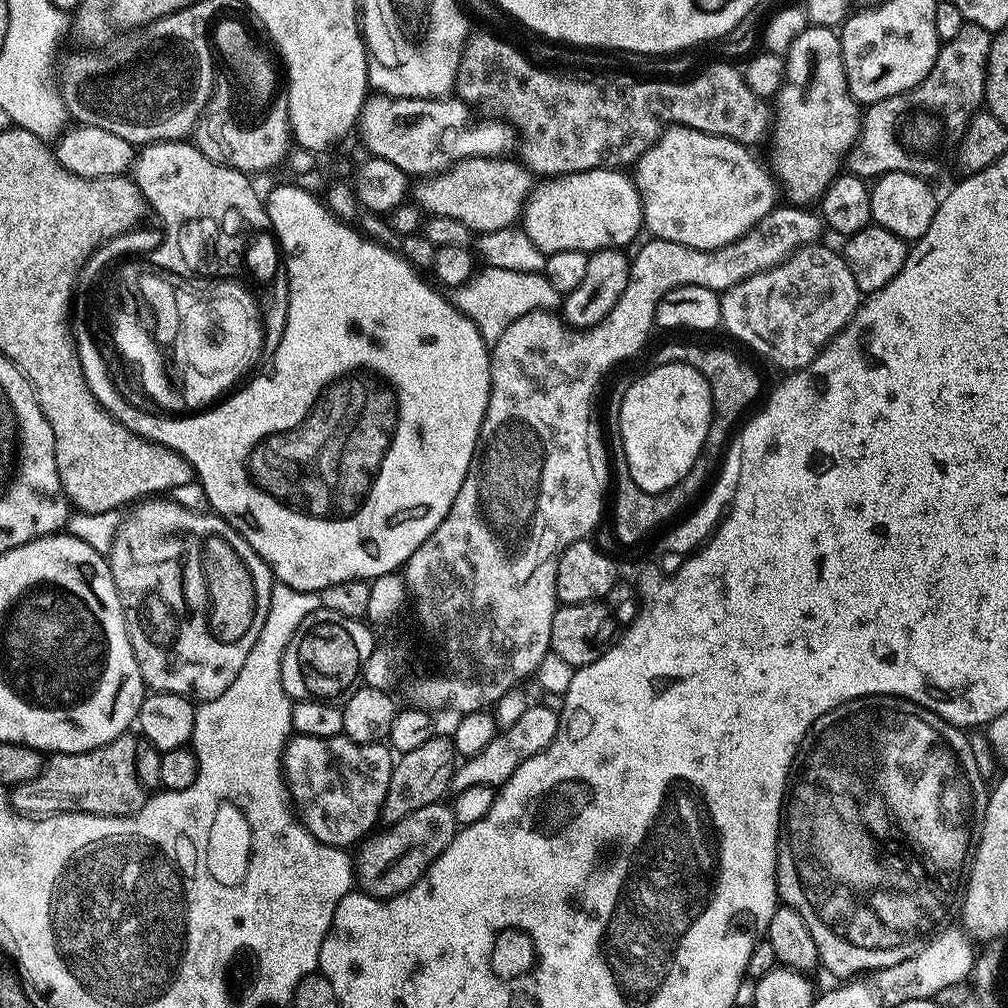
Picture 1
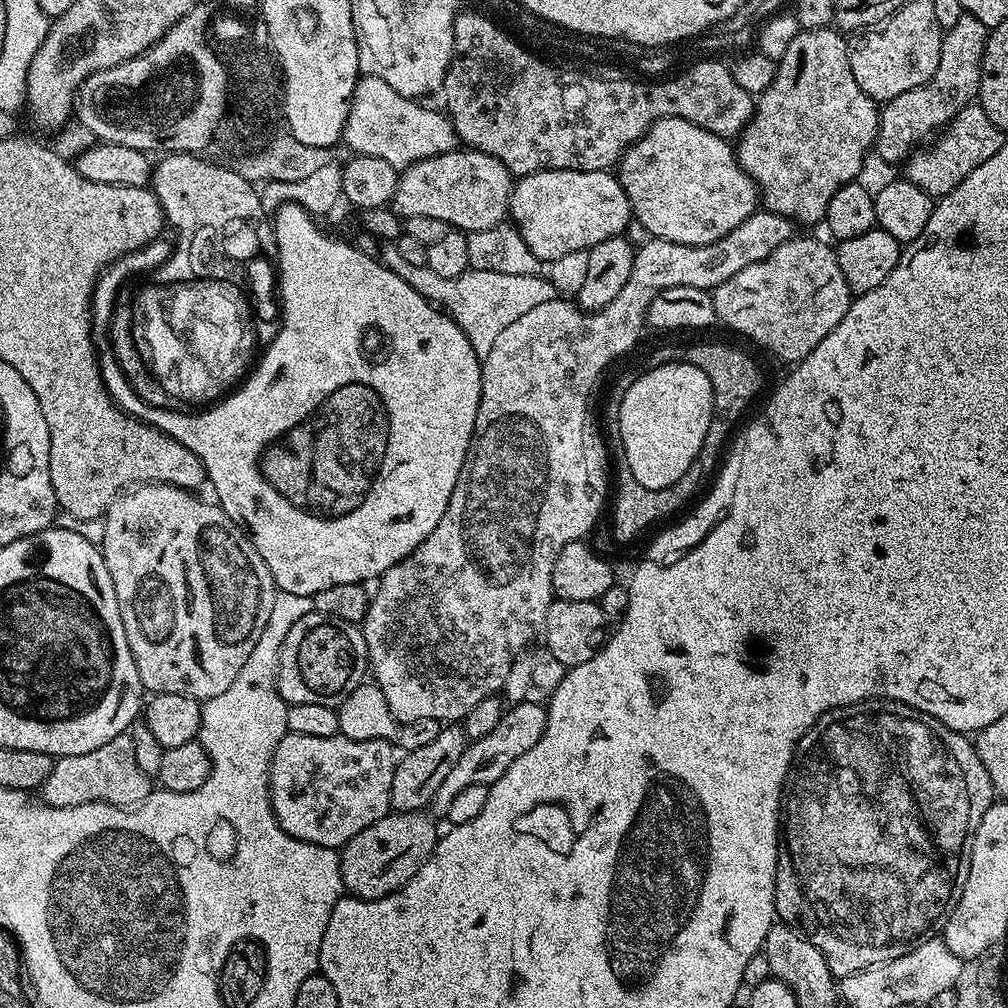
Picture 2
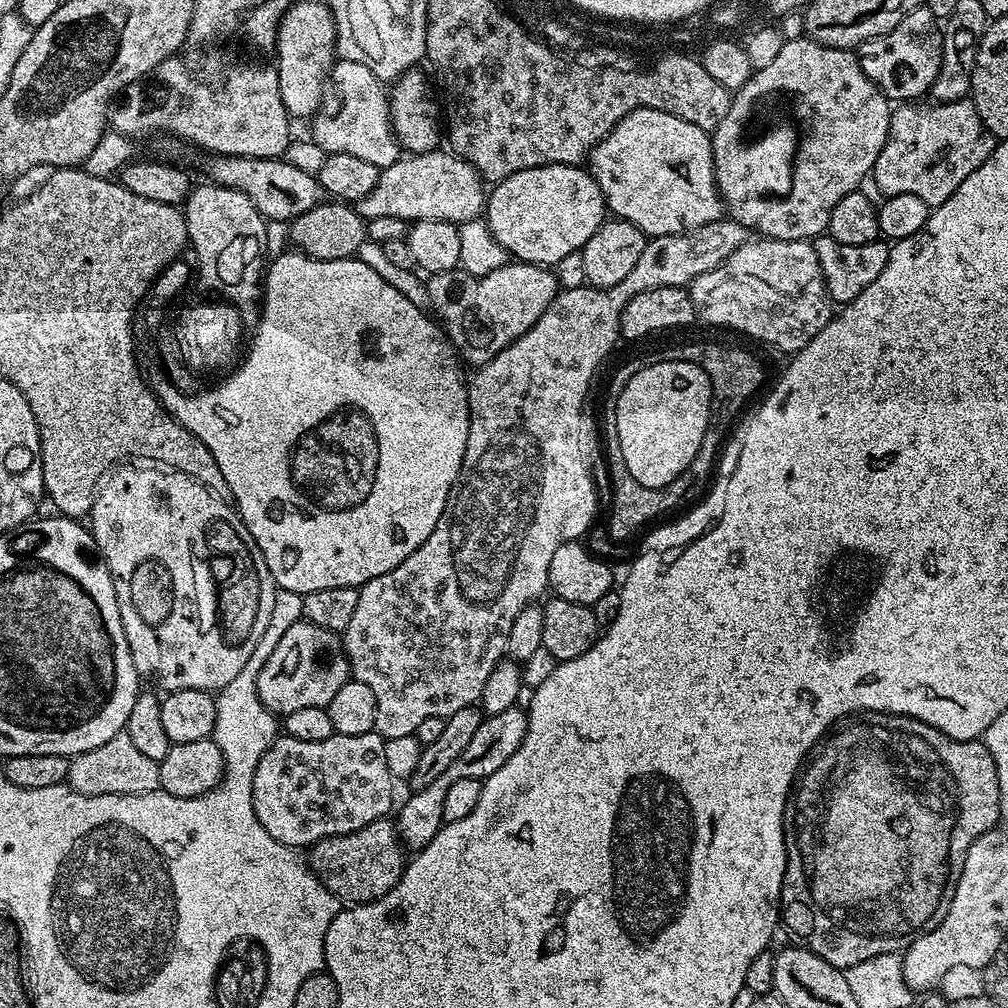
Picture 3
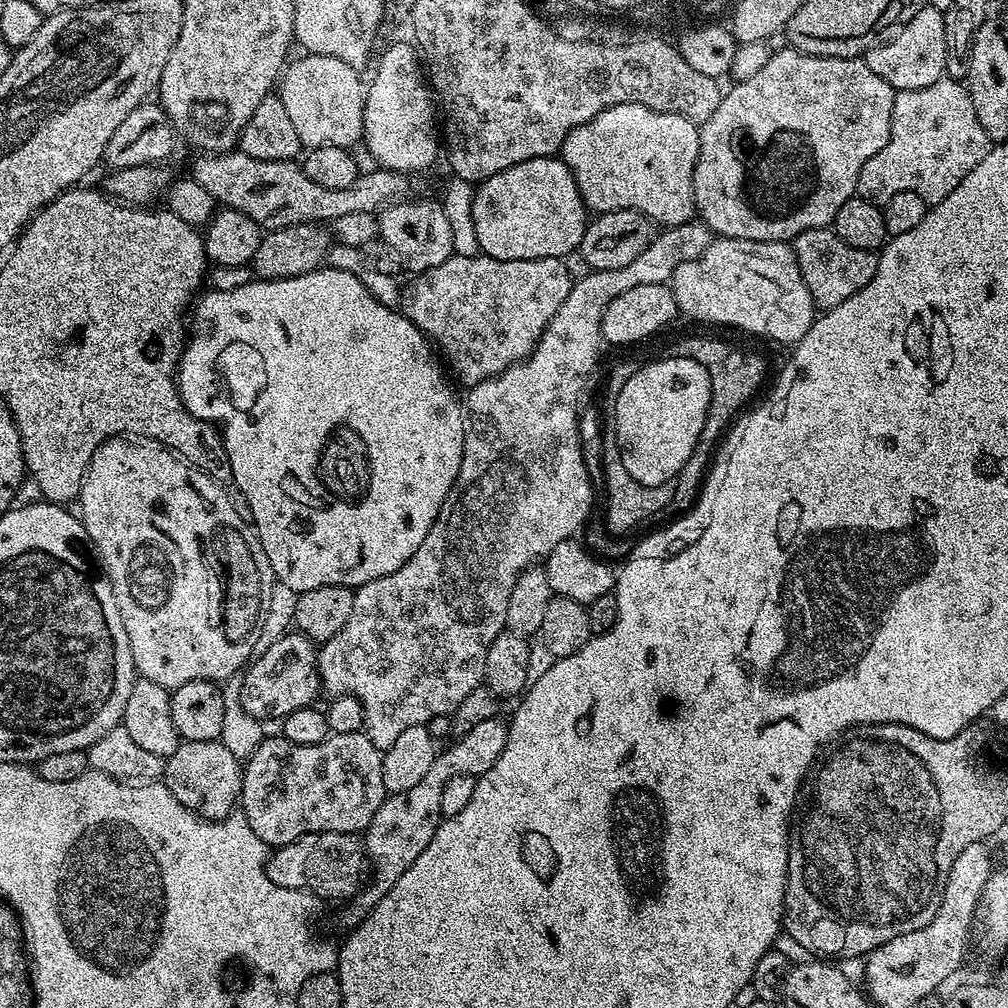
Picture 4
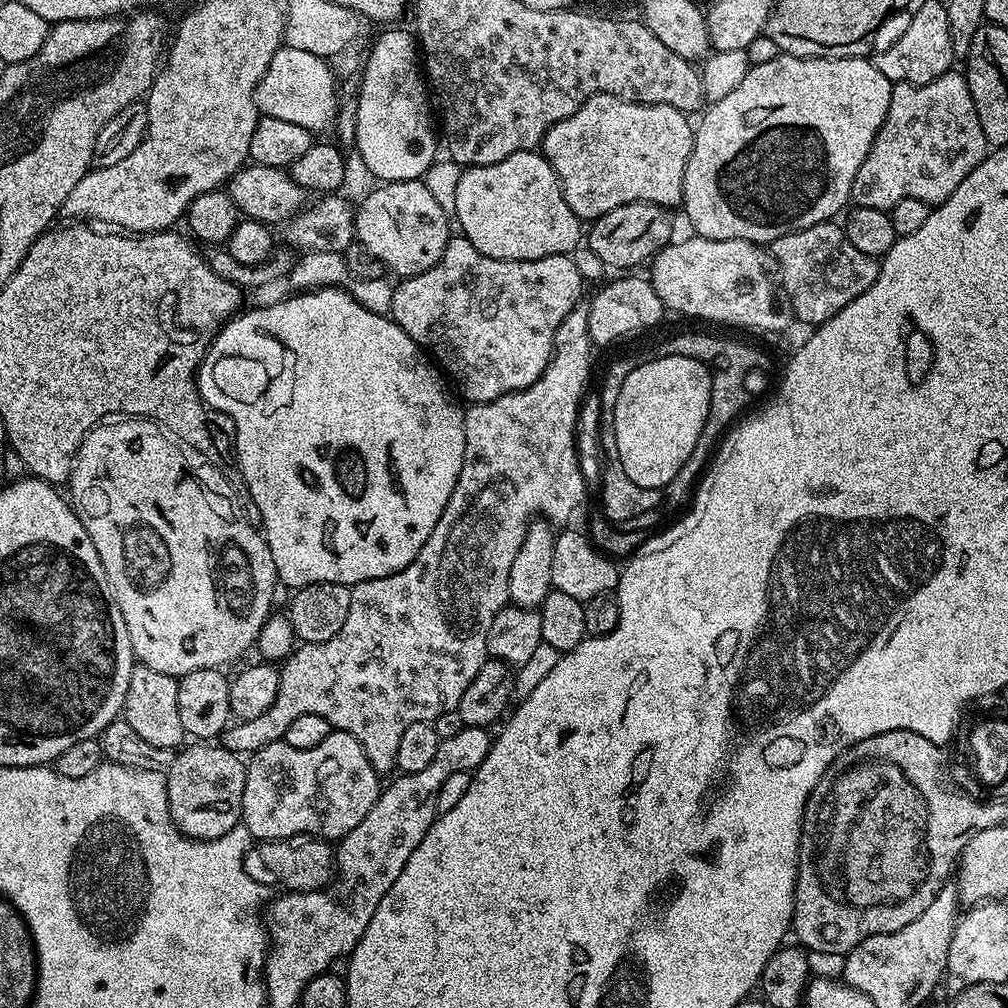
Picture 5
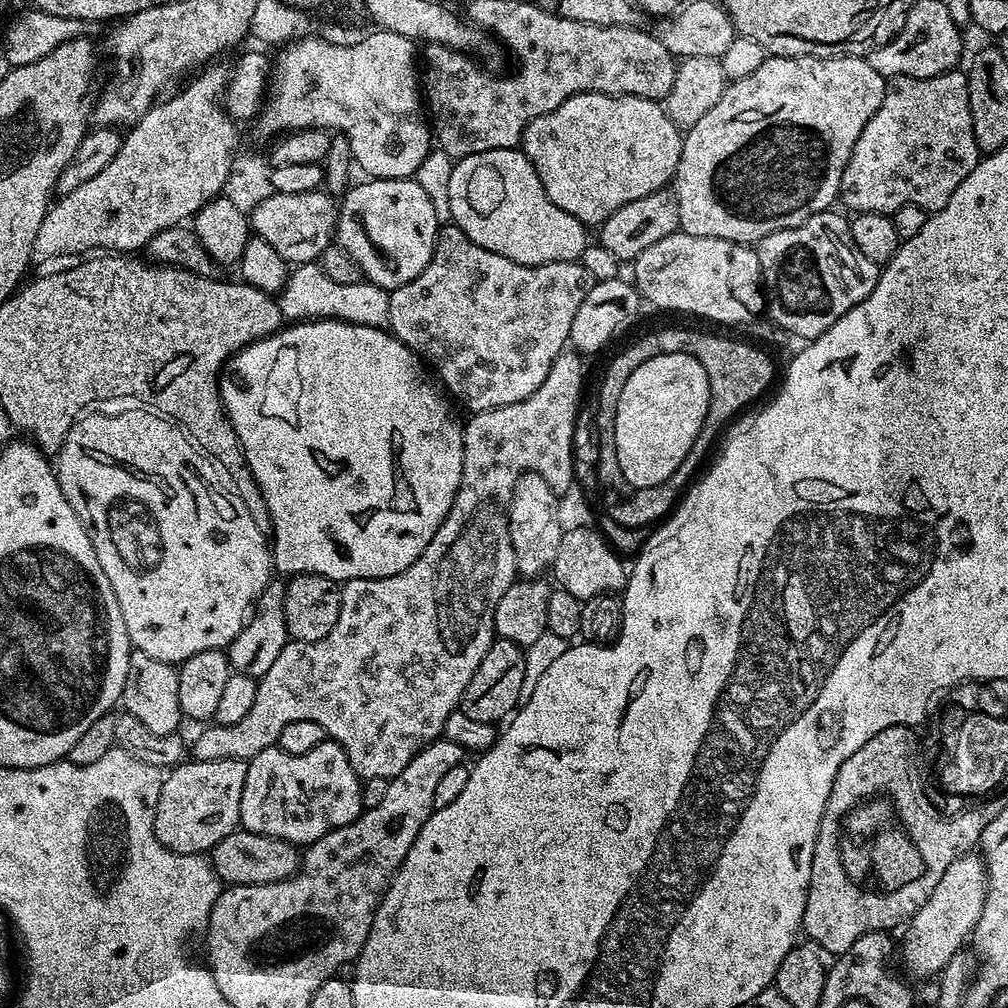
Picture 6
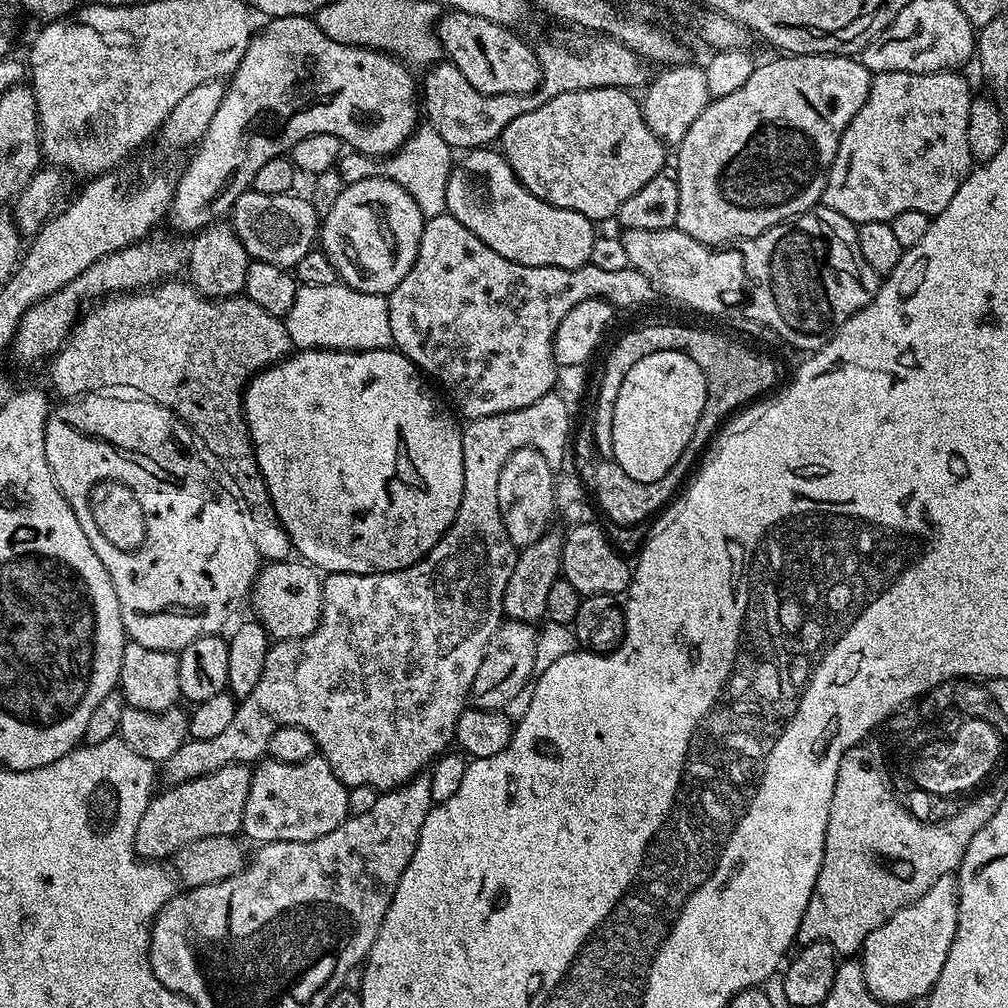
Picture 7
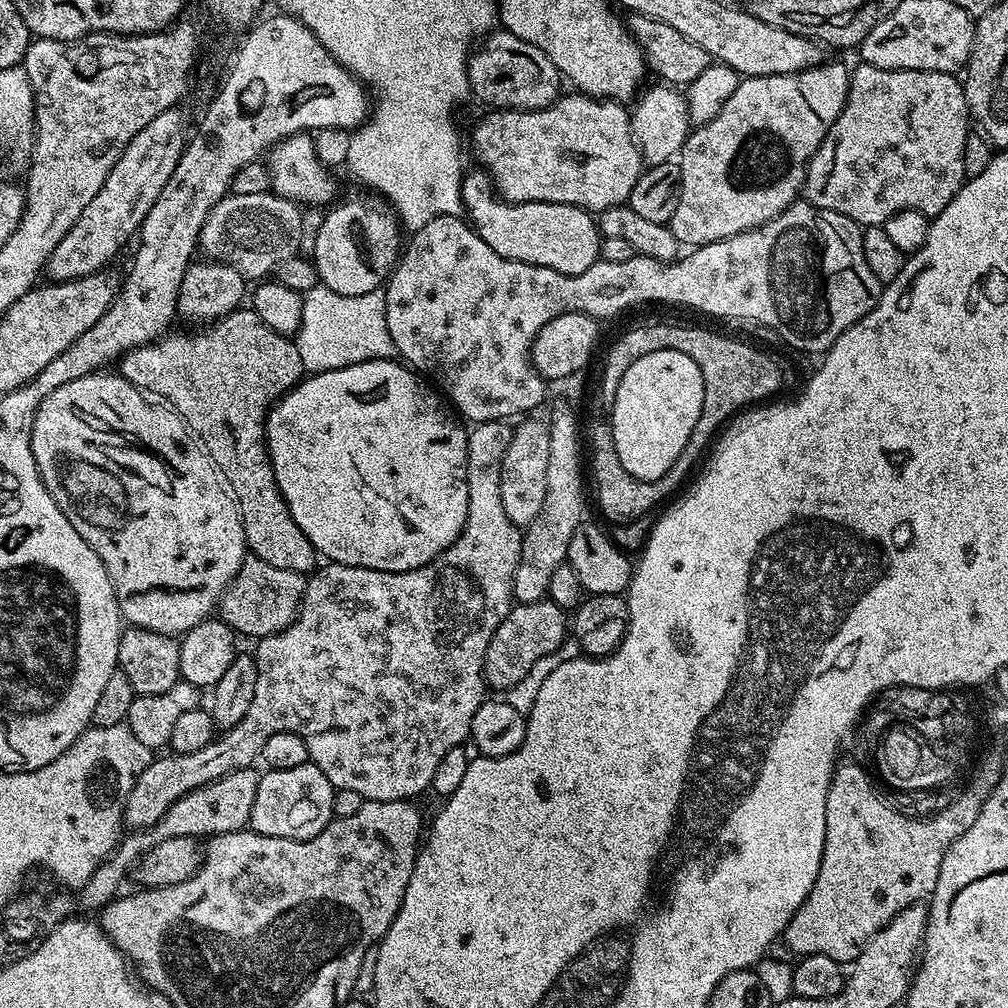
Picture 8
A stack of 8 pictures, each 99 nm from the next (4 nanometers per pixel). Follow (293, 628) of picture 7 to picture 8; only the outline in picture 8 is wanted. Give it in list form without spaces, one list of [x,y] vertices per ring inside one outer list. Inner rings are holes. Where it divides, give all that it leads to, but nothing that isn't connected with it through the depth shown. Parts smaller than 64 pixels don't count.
[[[245,555],[239,574],[230,581],[220,598],[219,619],[228,623],[232,631],[241,637],[259,638],[281,632],[292,624],[296,611],[300,609],[305,583],[306,576],[303,572],[278,570],[270,566],[270,562],[262,562],[262,558]]]

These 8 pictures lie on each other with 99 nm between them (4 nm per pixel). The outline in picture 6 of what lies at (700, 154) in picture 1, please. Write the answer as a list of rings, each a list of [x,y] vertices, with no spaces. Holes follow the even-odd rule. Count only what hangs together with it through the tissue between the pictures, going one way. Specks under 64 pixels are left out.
[[[583,92],[566,98],[566,102],[562,102],[562,106],[558,106],[558,110],[550,110],[550,114],[542,114],[538,118],[534,118],[534,122],[530,122],[524,131],[522,151],[524,157],[534,166],[534,170],[546,190],[546,198],[550,198],[550,202],[554,202],[554,206],[558,206],[558,210],[566,210],[566,214],[578,218],[585,226],[591,226],[591,224],[599,226],[606,218],[610,218],[610,214],[614,214],[614,210],[626,206],[626,202],[634,202],[638,198],[646,198],[646,194],[654,194],[667,189],[673,183],[678,170],[683,145],[681,129],[676,127],[675,122],[665,114],[663,107],[657,101],[647,100],[641,96],[607,96],[601,92]]]

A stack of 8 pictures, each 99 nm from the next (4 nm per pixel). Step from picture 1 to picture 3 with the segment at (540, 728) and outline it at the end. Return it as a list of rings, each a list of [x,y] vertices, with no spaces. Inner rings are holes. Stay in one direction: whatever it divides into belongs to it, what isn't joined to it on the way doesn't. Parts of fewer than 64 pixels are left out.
[[[517,706],[510,710],[502,710],[502,714],[493,716],[485,715],[480,721],[474,738],[470,738],[466,750],[458,754],[454,766],[450,766],[450,770],[444,771],[439,778],[434,778],[430,786],[415,789],[411,793],[413,796],[401,806],[398,831],[405,849],[425,848],[434,838],[434,834],[438,834],[438,830],[444,827],[442,805],[444,805],[447,792],[450,791],[450,786],[454,786],[458,778],[474,778],[483,781],[484,777],[494,774],[494,770],[498,770],[498,766],[502,766],[502,762],[506,762],[506,758],[510,758],[514,750],[522,746],[522,738],[526,738],[527,729],[528,714],[523,707]]]

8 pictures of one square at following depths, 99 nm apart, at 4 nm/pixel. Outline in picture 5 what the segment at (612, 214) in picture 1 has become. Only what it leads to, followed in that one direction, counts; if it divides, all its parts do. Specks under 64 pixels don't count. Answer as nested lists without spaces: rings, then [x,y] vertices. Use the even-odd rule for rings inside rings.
[[[536,150],[510,154],[510,158],[502,158],[502,162],[494,162],[490,166],[464,168],[458,178],[458,195],[454,197],[454,206],[456,207],[454,220],[455,223],[456,220],[460,223],[459,231],[476,249],[490,258],[498,258],[499,260],[537,260],[543,256],[567,256],[575,252],[582,244],[582,228],[580,232],[582,221],[579,216],[574,214],[574,210],[570,210],[550,162]]]

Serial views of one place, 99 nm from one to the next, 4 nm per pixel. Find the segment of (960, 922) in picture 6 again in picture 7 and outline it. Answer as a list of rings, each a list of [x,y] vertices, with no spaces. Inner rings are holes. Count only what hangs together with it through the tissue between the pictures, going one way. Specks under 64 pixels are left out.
[[[955,875],[943,876],[910,906],[898,910],[878,930],[864,939],[864,947],[858,959],[870,994],[885,1006],[908,1004],[911,1000],[927,997],[942,966],[946,966],[946,954],[950,954],[950,942],[958,926],[958,897]]]

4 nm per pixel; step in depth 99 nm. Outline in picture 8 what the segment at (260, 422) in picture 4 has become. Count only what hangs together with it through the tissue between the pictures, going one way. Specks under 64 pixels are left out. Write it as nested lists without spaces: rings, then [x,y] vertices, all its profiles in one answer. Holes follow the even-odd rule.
[[[389,358],[387,360],[367,360],[338,370],[326,370],[305,375],[300,383],[285,392],[272,405],[268,412],[266,439],[274,478],[278,482],[278,488],[294,522],[298,522],[302,534],[306,534],[306,538],[310,538],[317,553],[325,561],[346,566],[373,568],[383,572],[418,570],[429,564],[434,558],[438,558],[438,554],[442,554],[456,541],[458,534],[462,534],[462,526],[468,517],[468,487],[466,486],[468,432],[466,428],[463,428],[465,425],[449,411],[446,404],[446,409],[444,409],[443,403],[445,404],[445,401],[411,367],[405,366],[399,359]]]

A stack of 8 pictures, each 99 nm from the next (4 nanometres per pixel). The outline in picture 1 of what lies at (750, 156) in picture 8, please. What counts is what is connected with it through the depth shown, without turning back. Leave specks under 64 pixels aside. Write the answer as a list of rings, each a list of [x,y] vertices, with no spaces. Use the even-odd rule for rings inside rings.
[[[815,26],[804,28],[802,34],[798,34],[798,38],[794,38],[794,42],[788,47],[784,66],[784,85],[774,97],[772,139],[774,138],[775,145],[772,148],[771,167],[782,185],[783,195],[785,192],[792,199],[789,201],[793,205],[808,206],[823,196],[829,182],[836,179],[841,171],[842,157],[851,151],[856,142],[861,119],[861,105],[857,104],[848,92],[839,35],[830,28]]]

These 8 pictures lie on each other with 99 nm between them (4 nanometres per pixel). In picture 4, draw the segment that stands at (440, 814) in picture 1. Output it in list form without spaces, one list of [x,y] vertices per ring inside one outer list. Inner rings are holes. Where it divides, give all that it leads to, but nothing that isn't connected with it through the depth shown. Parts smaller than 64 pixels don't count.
[[[315,832],[302,834],[294,842],[275,849],[264,867],[277,888],[293,888],[314,894],[321,902],[347,902],[364,887],[370,872],[364,841],[354,832]]]

